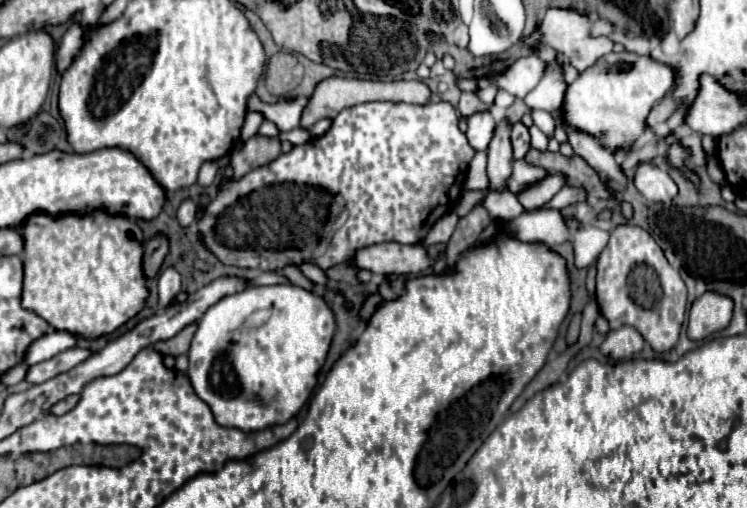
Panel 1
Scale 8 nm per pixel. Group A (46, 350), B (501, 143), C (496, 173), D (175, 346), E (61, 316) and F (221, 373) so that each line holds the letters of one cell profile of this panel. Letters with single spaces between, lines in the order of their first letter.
A
B C
D
E
F

